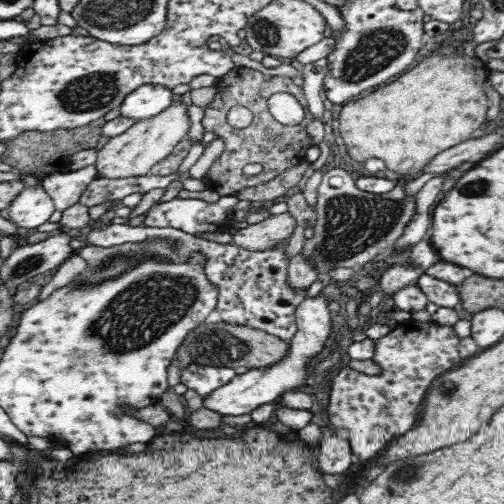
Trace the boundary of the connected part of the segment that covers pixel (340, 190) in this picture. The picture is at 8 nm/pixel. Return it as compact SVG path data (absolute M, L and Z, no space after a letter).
M339 166L324 174L314 209L314 234L304 239L299 256L318 274L328 274L336 268L361 268L384 249L394 247L408 224L418 216L416 194L408 195L404 184L382 194L358 190L352 176Z

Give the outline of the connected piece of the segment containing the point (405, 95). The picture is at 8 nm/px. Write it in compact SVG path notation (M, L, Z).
M454 50L448 54L429 53L422 55L420 59L421 62L418 61L412 70L404 72L394 82L380 86L365 97L342 104L338 129L347 146L346 160L363 168L366 160L378 158L386 164L388 170L414 177L422 166L428 164L428 160L460 142L470 140L478 130L478 124L486 122L490 102L484 93L484 83L489 79L491 70L484 61L462 50Z

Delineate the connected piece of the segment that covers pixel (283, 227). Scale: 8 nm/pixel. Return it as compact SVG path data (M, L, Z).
M289 212L273 214L257 225L238 229L233 234L235 244L245 250L278 250L289 243L296 230L296 219Z

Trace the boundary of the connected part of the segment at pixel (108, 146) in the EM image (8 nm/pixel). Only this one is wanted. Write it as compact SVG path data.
M175 98L166 110L148 120L132 124L124 134L110 138L103 148L97 151L96 178L118 180L118 178L144 177L151 174L152 168L173 153L174 147L187 136L189 118L186 116L183 98Z

